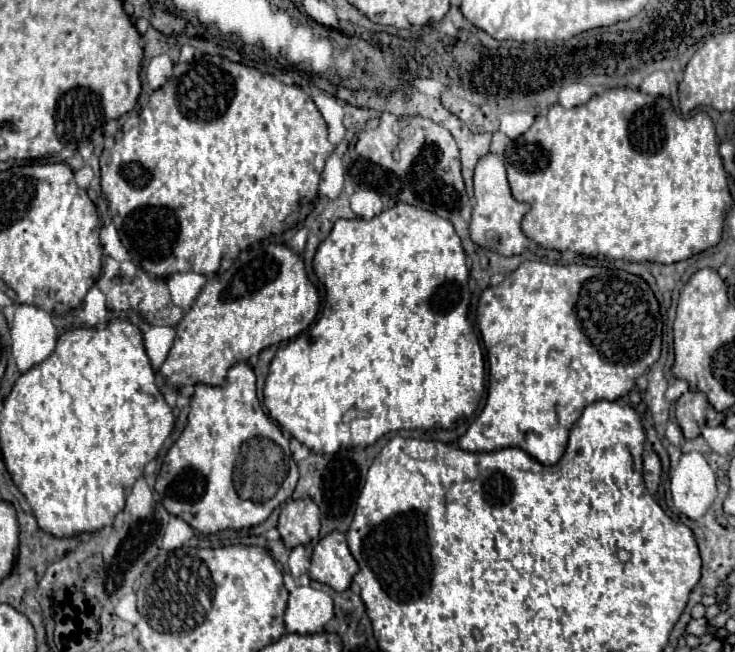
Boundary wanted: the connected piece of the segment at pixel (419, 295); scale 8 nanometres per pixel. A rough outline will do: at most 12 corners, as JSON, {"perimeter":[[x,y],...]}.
{"perimeter":[[338,220],[264,404],[314,454],[484,392],[454,226]]}

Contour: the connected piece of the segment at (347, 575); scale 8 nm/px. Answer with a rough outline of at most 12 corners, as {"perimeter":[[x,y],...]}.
{"perimeter":[[332,532],[316,544],[310,580],[348,590],[358,564],[346,536]]}

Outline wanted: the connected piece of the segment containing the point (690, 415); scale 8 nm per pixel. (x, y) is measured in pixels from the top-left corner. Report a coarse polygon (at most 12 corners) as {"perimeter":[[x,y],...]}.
{"perimeter":[[702,392],[676,402],[676,422],[686,440],[700,436],[708,402]]}

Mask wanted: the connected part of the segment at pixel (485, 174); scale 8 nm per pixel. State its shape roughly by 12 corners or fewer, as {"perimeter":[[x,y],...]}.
{"perimeter":[[504,158],[474,170],[470,238],[502,256],[530,250],[528,204],[510,194]]}

